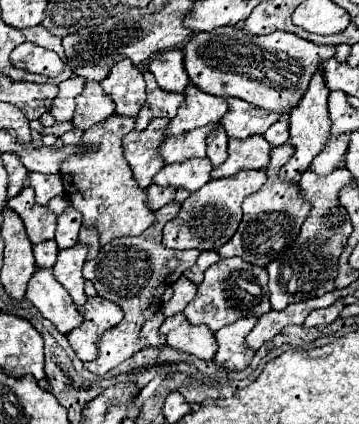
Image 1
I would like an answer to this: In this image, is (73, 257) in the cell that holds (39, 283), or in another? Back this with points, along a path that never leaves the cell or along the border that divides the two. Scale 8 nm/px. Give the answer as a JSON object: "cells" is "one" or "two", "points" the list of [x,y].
{"cells":"two","points":[[53,267],[56,280],[68,291],[75,307],[77,307]]}

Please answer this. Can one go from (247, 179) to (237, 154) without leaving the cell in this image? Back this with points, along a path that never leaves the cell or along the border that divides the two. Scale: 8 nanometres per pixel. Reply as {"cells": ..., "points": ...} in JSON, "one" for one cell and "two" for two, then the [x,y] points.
{"cells":"two","points":[[213,179],[235,176],[238,172],[241,172],[242,170],[265,170]]}

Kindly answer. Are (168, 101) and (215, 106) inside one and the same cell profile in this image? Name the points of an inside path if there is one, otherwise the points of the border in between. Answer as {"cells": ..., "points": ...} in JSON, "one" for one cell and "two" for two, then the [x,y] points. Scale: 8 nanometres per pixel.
{"cells":"two","points":[[169,119],[174,119],[177,116],[178,110],[182,107],[182,104],[185,100],[185,96],[183,95],[183,93]]}

